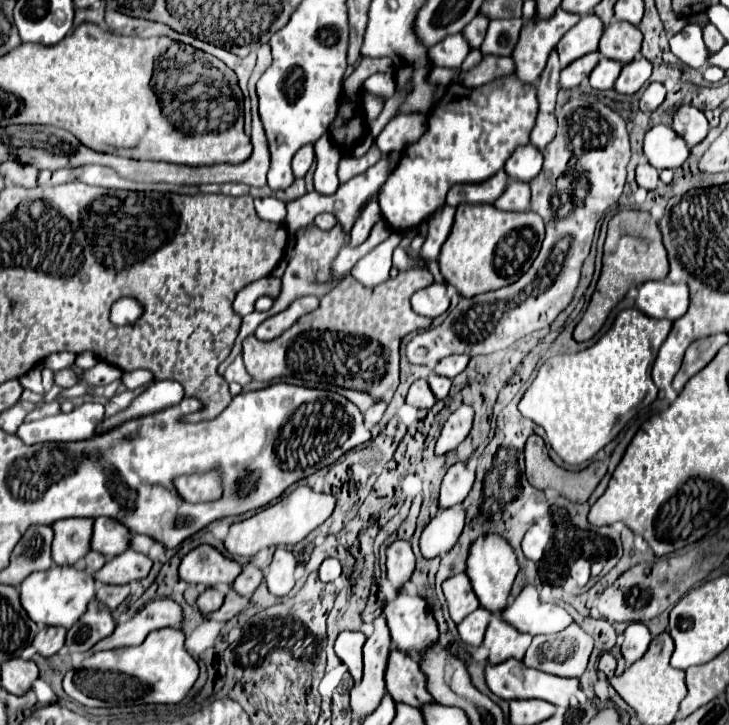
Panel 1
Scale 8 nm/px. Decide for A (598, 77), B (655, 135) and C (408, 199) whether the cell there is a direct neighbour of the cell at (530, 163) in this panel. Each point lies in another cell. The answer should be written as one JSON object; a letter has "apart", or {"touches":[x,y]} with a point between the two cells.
{"A":"apart","B":"apart","C":{"touches":[514,150]}}

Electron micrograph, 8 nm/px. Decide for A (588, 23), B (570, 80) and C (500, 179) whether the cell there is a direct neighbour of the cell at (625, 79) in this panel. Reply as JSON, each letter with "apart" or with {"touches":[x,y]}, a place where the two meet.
{"A":"apart","B":"apart","C":"apart"}

